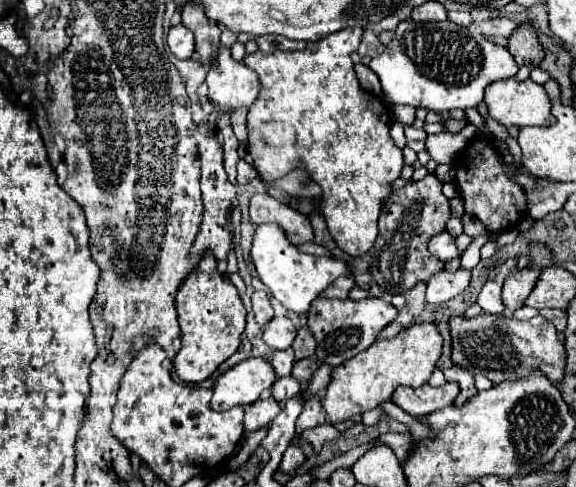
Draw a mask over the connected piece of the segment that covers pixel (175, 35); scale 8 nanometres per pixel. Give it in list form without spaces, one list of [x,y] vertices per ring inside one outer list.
[[[177,24],[169,30],[167,34],[167,44],[169,50],[179,58],[179,60],[189,60],[195,52],[193,46],[193,32],[189,32],[183,24]]]

